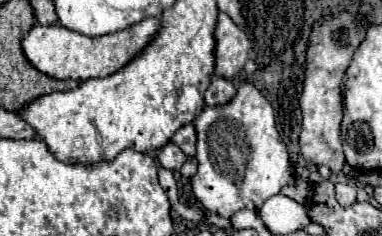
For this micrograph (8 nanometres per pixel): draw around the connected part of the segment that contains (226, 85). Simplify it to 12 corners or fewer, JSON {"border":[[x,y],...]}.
{"border":[[213,76],[205,104],[225,104],[233,98],[231,80]]}

